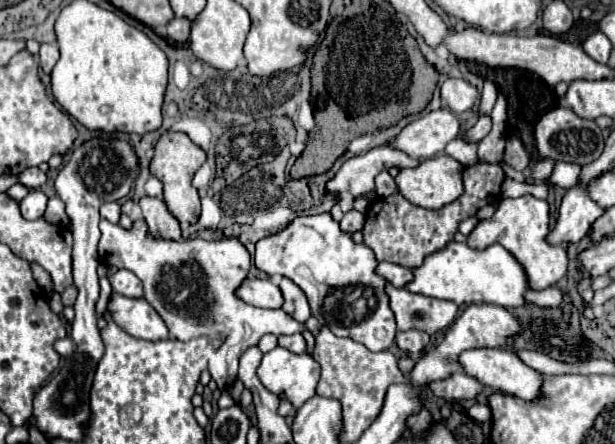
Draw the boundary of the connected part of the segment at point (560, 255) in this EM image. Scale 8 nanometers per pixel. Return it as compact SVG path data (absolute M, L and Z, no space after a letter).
M533 196L503 198L493 218L481 220L475 226L475 230L467 236L467 246L475 250L485 250L493 244L501 244L523 266L527 288L541 292L549 286L555 286L567 274L569 264L563 246L549 246L545 242L547 232L549 232L549 206L545 200L537 200Z

